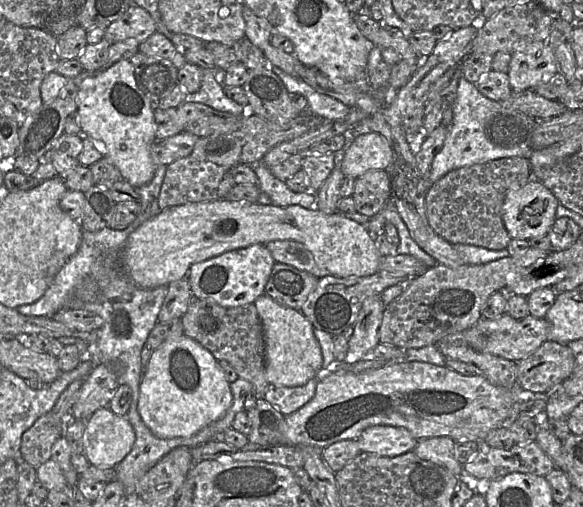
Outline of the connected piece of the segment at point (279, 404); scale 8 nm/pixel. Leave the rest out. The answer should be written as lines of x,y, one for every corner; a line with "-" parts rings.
313,378
303,386
283,387
270,384
265,391
264,400
285,417
299,410
315,395
318,380

